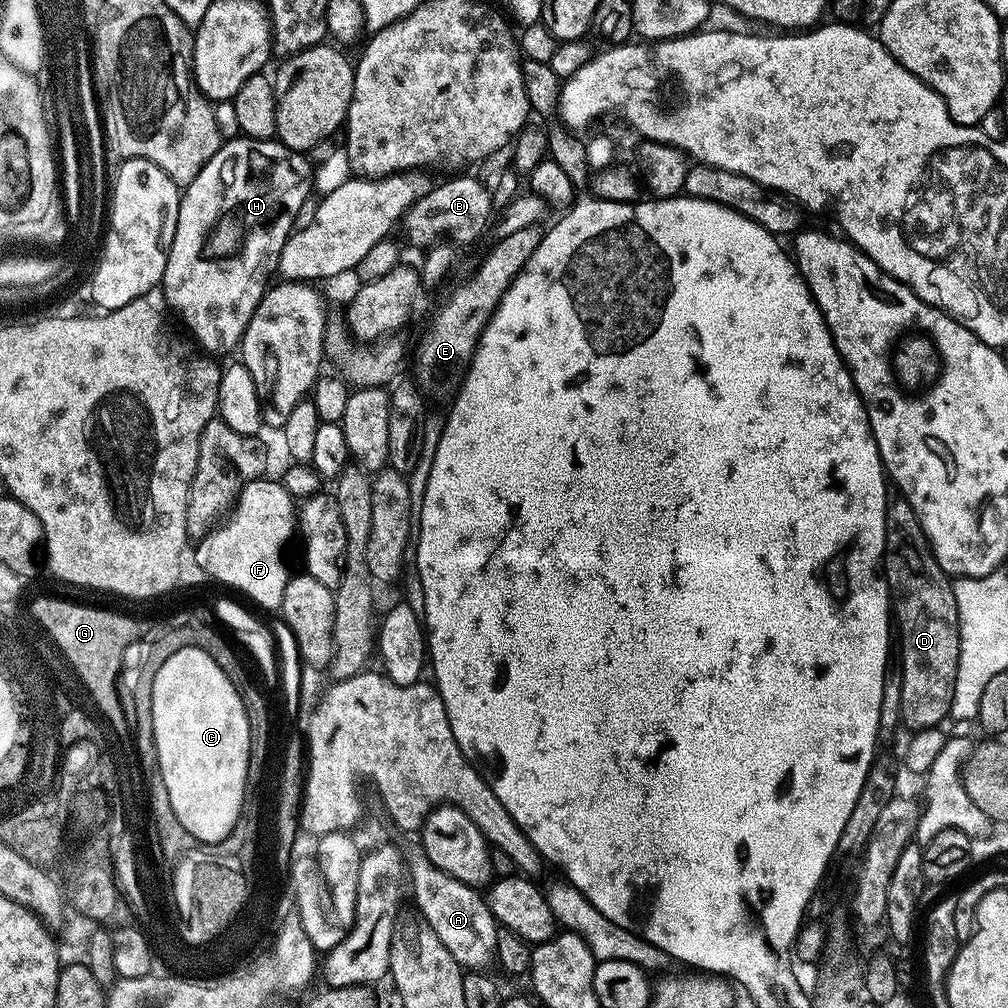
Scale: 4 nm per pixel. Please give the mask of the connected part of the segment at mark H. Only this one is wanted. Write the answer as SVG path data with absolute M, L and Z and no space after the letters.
M241 134L225 139L214 158L202 166L194 182L183 189L162 289L169 306L192 331L191 339L205 353L221 358L227 352L235 353L239 349L246 326L270 287L272 272L274 276L279 269L282 246L286 246L296 228L298 210L309 201L312 172L313 165L308 163L305 153L288 148L279 139L252 139Z

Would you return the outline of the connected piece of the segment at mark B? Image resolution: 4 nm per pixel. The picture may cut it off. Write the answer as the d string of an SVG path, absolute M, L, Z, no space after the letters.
M456 176L453 180L437 183L418 202L414 202L404 213L402 228L408 231L412 244L433 245L443 232L460 244L472 244L484 232L488 219L492 216L494 205L492 192L480 180L472 176Z

